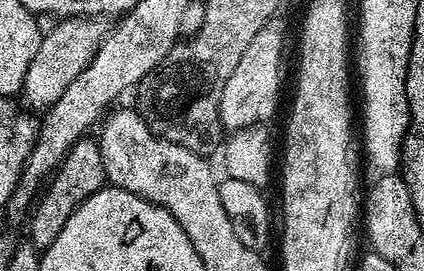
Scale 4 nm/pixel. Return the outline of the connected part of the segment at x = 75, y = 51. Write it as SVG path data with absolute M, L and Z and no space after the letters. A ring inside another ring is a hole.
M87 16L64 17L49 32L42 35L39 48L27 68L27 74L24 75L22 84L21 98L28 103L30 109L40 110L48 109L63 96L63 91L67 86L83 74L85 67L95 58L102 40L107 35L107 28L100 19Z

